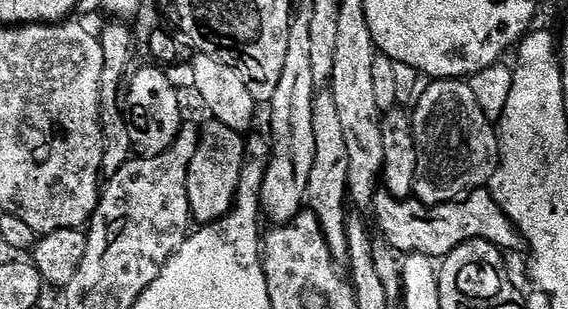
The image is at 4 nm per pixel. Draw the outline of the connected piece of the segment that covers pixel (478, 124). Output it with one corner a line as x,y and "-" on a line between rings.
459,79
430,82
420,92
411,118
418,149
413,195
420,203
438,207
440,203
454,202
470,191
484,188
490,182
497,172
499,135
483,109
479,109
479,101
475,101
468,82

